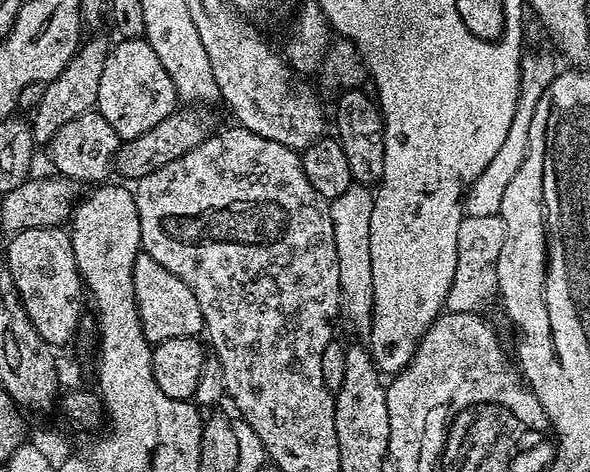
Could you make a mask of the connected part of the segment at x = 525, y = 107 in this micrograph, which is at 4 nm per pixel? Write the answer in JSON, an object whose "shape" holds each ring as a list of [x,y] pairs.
{"shape":[[[531,48],[526,50],[519,66],[519,93],[517,109],[513,119],[509,121],[509,132],[505,135],[505,142],[493,157],[485,171],[478,176],[464,198],[464,214],[468,217],[489,217],[498,215],[501,201],[504,199],[505,190],[509,187],[514,175],[520,170],[527,154],[529,127],[532,126],[533,115],[540,103],[541,96],[548,90],[550,83],[557,76],[554,59],[545,51]]]}

